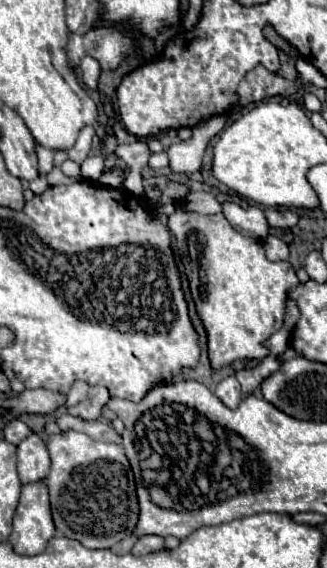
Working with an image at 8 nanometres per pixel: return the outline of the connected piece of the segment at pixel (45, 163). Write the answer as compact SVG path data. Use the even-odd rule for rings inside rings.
M37 145L37 157L39 157L39 171L47 175L53 169L53 151Z

